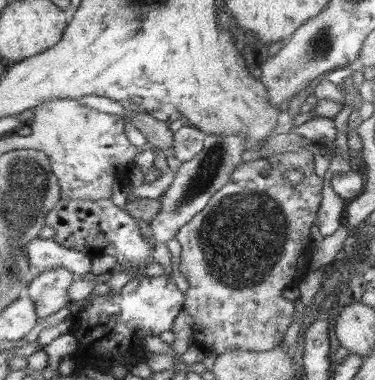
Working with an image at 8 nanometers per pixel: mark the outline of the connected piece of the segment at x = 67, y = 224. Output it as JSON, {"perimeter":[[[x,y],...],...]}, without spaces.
{"perimeter":[[[60,199],[58,206],[46,216],[45,225],[56,230],[56,235],[52,239],[57,244],[92,256],[112,255],[117,259],[118,265],[123,267],[128,267],[133,263],[139,265],[136,273],[128,270],[112,271],[108,282],[112,286],[109,294],[118,293],[129,281],[141,277],[147,265],[152,263],[154,245],[146,241],[142,233],[144,226],[125,210],[116,207],[112,200],[102,199],[90,202],[90,200]]]}

